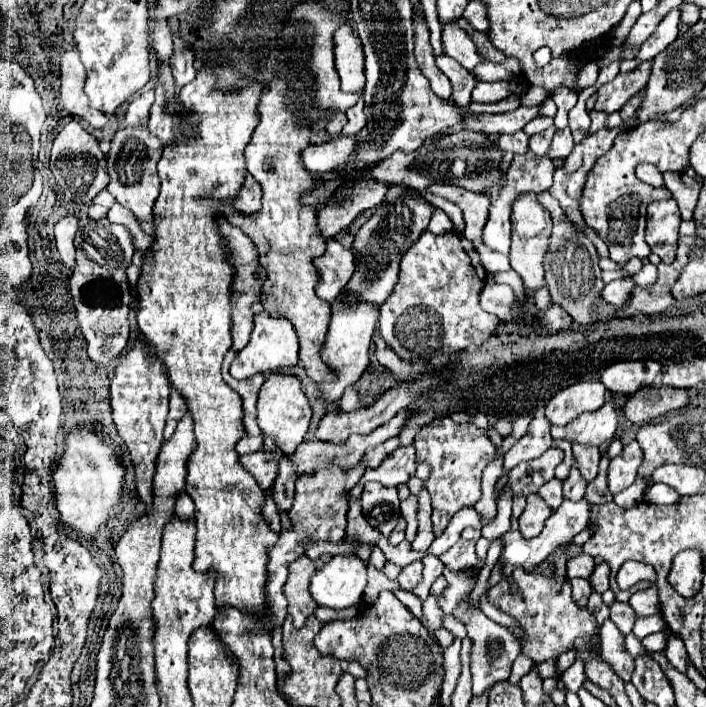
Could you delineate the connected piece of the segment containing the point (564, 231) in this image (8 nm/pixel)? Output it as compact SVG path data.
M546 192L538 194L538 202L550 212L554 228L550 234L550 248L546 252L544 260L544 280L552 298L552 304L560 304L578 324L592 324L598 320L608 320L614 314L614 308L608 306L602 300L602 276L600 276L600 266L598 266L598 252L596 246L586 238L584 232L580 232L566 216L564 210L560 208L560 202Z

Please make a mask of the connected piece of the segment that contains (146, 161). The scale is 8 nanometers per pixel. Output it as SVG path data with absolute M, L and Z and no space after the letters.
M138 126L138 128L124 128L116 132L106 160L108 174L110 174L110 184L108 184L110 194L138 218L142 230L150 236L154 236L152 208L160 192L160 178L156 172L156 164L160 156L162 156L162 142L154 134L150 134L146 126Z

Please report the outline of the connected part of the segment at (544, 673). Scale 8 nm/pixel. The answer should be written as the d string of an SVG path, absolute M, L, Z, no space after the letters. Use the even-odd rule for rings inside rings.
M556 660L554 662L542 662L542 664L536 664L536 670L538 670L538 676L544 680L544 678L556 678L558 670L556 670Z

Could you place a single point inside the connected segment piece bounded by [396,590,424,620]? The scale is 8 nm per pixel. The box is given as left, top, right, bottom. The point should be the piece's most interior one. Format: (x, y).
(411, 601)

